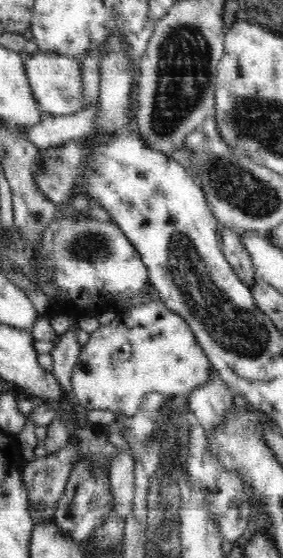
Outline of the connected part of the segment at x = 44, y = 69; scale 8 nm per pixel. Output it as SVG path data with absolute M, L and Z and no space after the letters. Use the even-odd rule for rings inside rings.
M37 52L24 62L25 72L42 117L61 116L81 112L84 106L82 61L68 55Z

